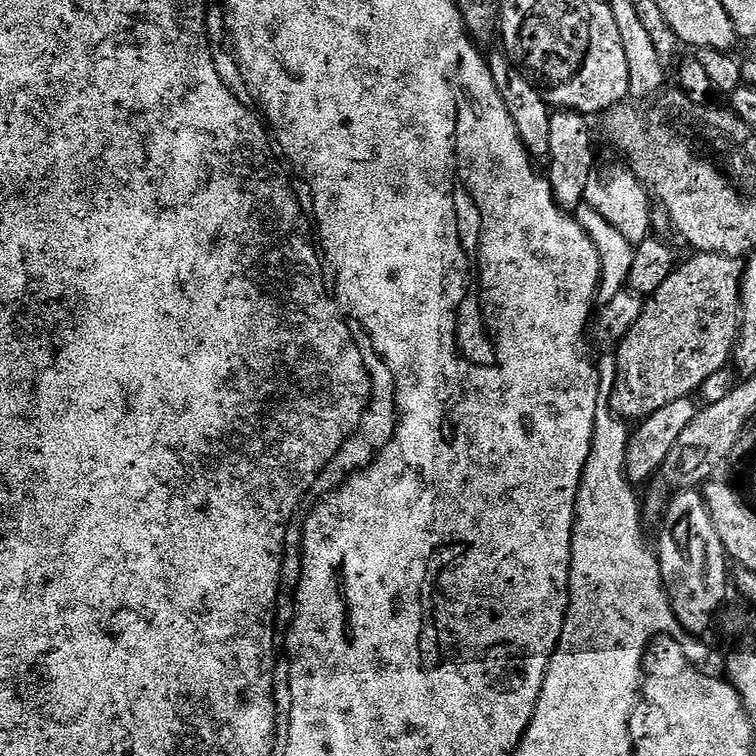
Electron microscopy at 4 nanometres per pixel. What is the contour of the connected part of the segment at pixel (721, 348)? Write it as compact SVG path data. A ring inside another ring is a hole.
M696 252L685 264L683 261L676 267L670 274L670 278L666 278L666 282L662 282L662 286L658 286L658 290L654 290L654 294L644 300L644 309L642 314L638 314L638 322L630 326L630 330L618 342L614 352L617 360L617 382L610 395L610 406L616 415L622 417L625 422L642 421L650 414L662 410L662 406L670 406L670 402L678 402L678 398L699 393L702 382L706 382L710 374L718 374L718 370L729 367L732 352L736 348L736 340L740 336L740 284L743 281L744 266L737 257L719 256L713 252Z

